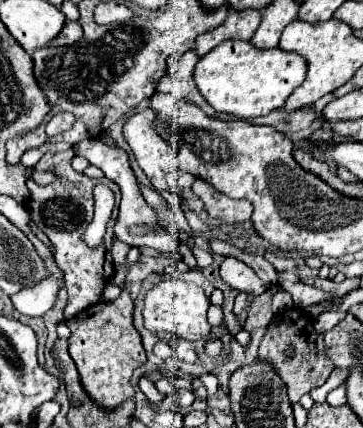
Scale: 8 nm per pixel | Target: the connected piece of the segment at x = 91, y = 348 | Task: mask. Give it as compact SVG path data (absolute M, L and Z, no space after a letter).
M121 284L121 295L113 302L97 302L77 314L75 318L67 320L71 328L69 338L69 354L79 370L81 384L91 400L105 410L115 410L119 404L135 398L135 390L131 386L133 372L145 364L145 350L141 344L141 334L133 326L133 308L135 302Z

